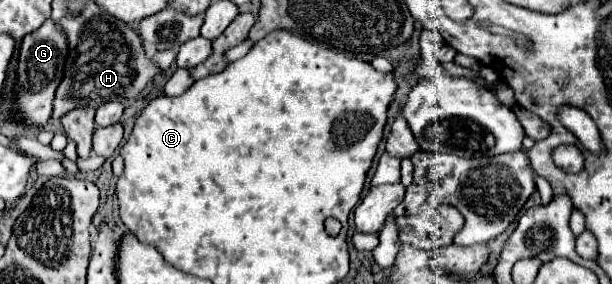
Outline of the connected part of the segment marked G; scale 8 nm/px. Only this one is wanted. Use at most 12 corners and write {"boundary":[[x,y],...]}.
{"boundary":[[49,18],[27,34],[19,118],[45,126],[63,80],[67,36]]}

